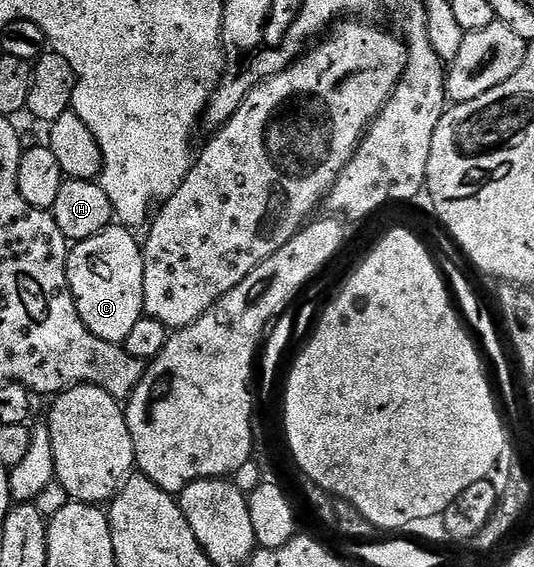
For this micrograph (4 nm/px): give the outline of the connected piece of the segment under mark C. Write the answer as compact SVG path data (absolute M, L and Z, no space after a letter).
M122 225L106 227L100 235L78 240L70 248L67 257L67 280L81 321L97 337L120 345L125 341L125 337L129 337L133 325L137 325L137 321L145 315L143 310L143 278L145 277L143 249L140 240L138 238L135 240L131 235L134 234Z

